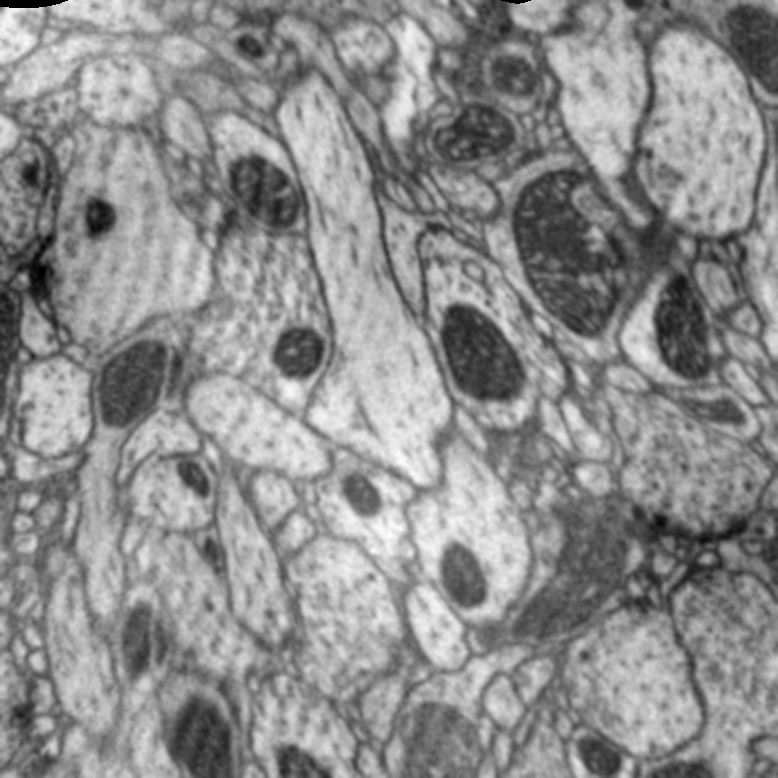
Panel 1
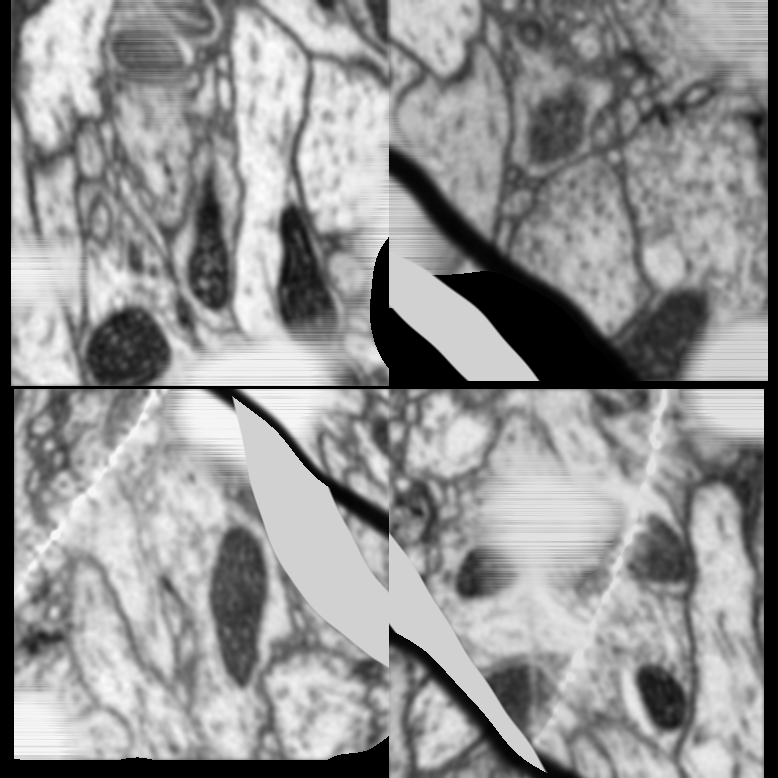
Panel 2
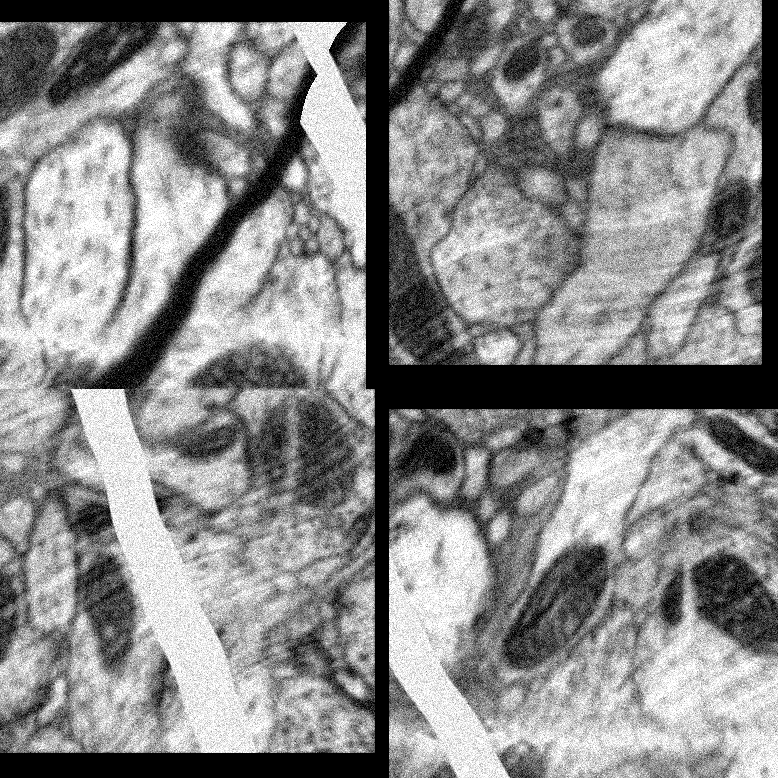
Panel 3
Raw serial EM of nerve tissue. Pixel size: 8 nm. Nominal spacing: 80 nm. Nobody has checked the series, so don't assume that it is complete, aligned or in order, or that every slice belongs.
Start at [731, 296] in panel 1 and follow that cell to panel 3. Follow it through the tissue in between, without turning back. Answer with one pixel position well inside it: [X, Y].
[19, 373]

